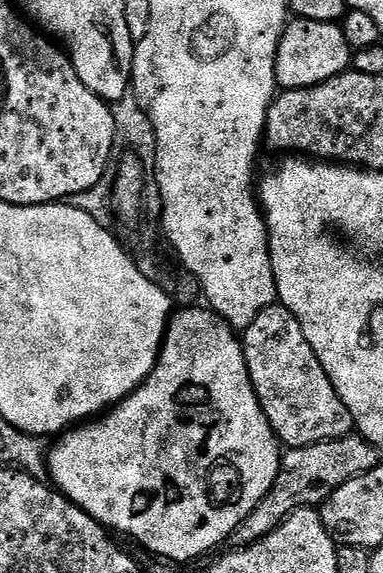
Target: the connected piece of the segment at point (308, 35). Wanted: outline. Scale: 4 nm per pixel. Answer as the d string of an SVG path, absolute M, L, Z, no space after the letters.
M307 18L287 21L286 31L276 52L276 80L282 90L303 90L319 86L338 74L347 73L352 66L352 51L341 25L317 22Z

